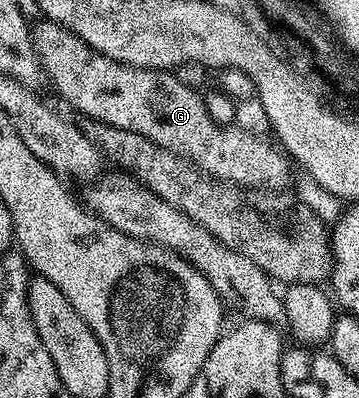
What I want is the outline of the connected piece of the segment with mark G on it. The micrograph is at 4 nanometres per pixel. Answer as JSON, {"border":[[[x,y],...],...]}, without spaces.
{"border":[[[42,19],[32,25],[31,31],[42,73],[82,117],[143,135],[197,164],[207,174],[239,188],[288,189],[294,168],[290,157],[276,143],[268,144],[268,139],[260,135],[215,123],[207,112],[204,95],[196,88],[183,86],[172,71],[136,68],[107,58],[54,20]]]}

